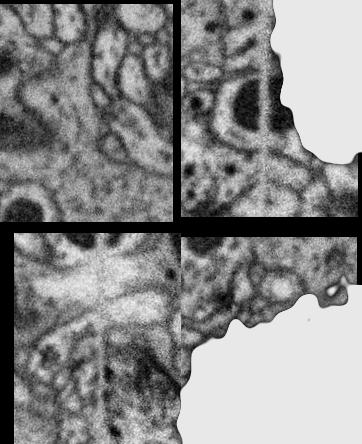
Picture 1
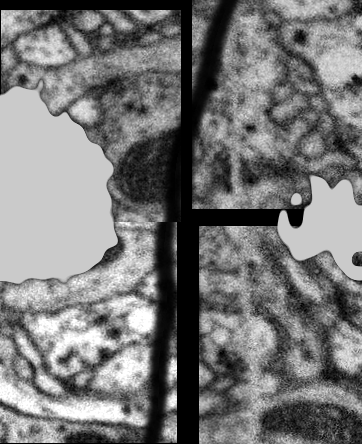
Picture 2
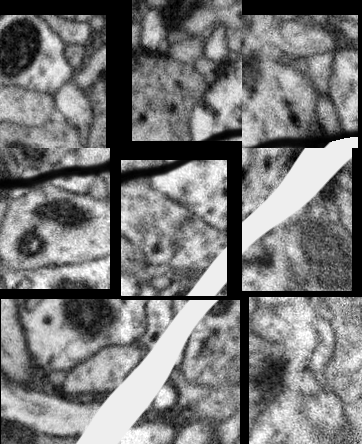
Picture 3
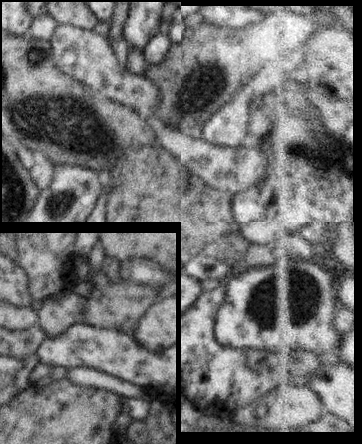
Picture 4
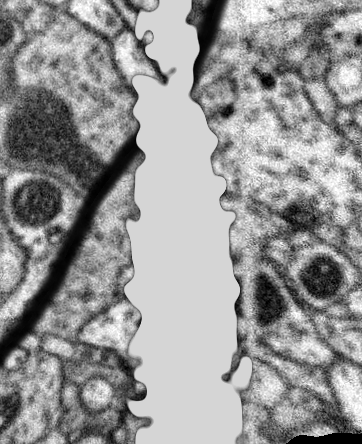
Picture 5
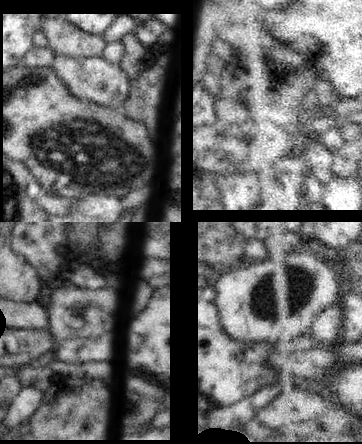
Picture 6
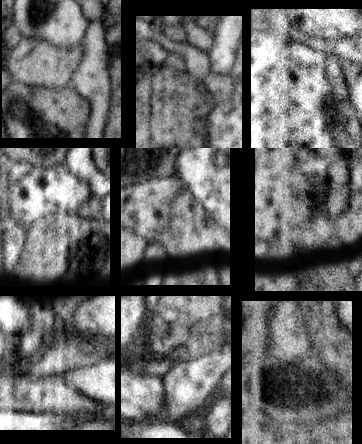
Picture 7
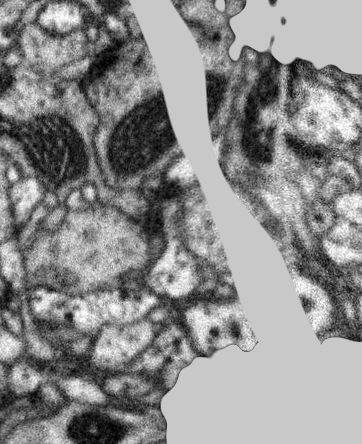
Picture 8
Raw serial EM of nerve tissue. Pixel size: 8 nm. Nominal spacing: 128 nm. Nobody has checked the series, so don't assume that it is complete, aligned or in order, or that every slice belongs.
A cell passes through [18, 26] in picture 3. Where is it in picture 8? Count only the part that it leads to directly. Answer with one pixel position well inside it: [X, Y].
[62, 17]

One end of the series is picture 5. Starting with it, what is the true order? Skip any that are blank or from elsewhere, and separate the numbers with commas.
5, 1, 4, 6, 8, 2, 7, 3

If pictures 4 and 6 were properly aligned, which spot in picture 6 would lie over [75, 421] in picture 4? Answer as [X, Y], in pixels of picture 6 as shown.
[93, 416]

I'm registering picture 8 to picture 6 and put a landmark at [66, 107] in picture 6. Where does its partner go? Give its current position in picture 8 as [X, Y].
[39, 100]

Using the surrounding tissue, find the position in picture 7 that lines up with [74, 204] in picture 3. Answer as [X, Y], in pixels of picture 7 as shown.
[80, 235]

